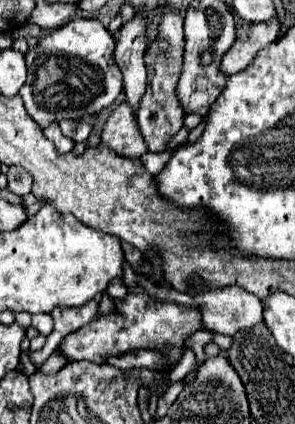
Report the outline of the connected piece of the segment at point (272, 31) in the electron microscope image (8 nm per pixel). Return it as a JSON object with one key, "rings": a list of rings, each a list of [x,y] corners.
{"rings":[[[270,19],[266,23],[250,23],[250,21],[242,21],[236,27],[236,41],[230,47],[230,51],[226,51],[226,55],[222,57],[220,63],[220,71],[230,77],[238,71],[244,71],[248,67],[250,61],[254,61],[254,55],[274,43],[278,39],[278,19]]]}

